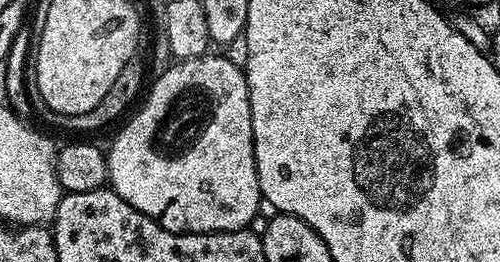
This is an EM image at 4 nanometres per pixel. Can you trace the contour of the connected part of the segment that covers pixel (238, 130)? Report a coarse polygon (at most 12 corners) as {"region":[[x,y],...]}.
{"region":[[171,63],[107,185],[175,234],[260,213],[248,75]]}

